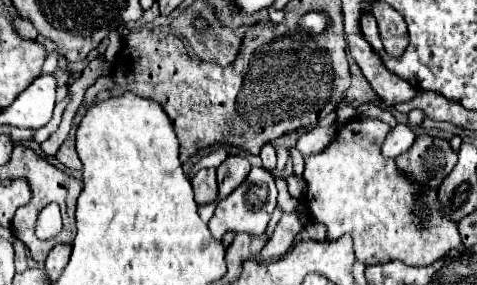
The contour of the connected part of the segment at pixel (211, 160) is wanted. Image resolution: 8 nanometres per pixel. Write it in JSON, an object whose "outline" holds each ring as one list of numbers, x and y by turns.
{"outline":[[218,148,218,150,212,150,210,154,206,154,194,168,192,168,192,172,190,172,190,176,194,176,200,168,208,168,208,166,214,166,214,168,218,168,222,162,224,162,224,158,226,158,226,150,224,148]]}

